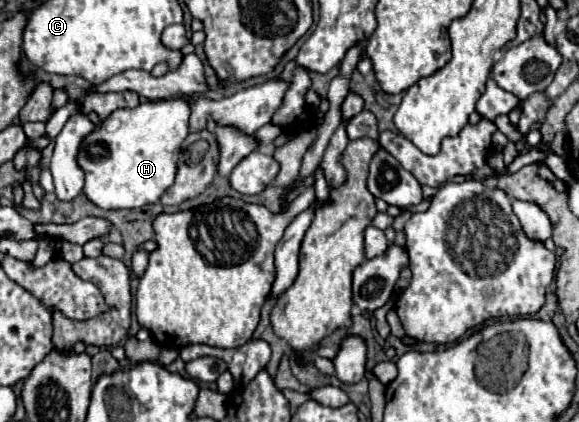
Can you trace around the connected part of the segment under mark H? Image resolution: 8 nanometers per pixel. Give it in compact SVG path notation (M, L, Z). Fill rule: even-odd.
M181 96L147 100L133 110L115 110L101 128L95 128L81 142L77 162L85 170L83 194L103 210L155 204L175 180L179 148L189 134L189 116L189 100Z

